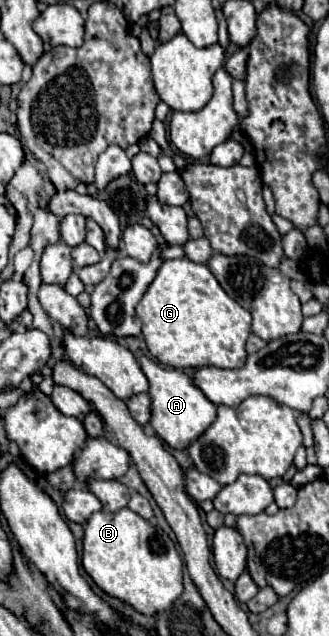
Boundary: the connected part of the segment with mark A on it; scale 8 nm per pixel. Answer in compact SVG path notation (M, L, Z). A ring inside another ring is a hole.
M142 357L140 367L150 381L152 397L152 427L156 435L172 449L184 451L192 441L196 441L216 419L216 405L206 399L206 395L192 383L192 379L180 369L164 369L160 363Z

